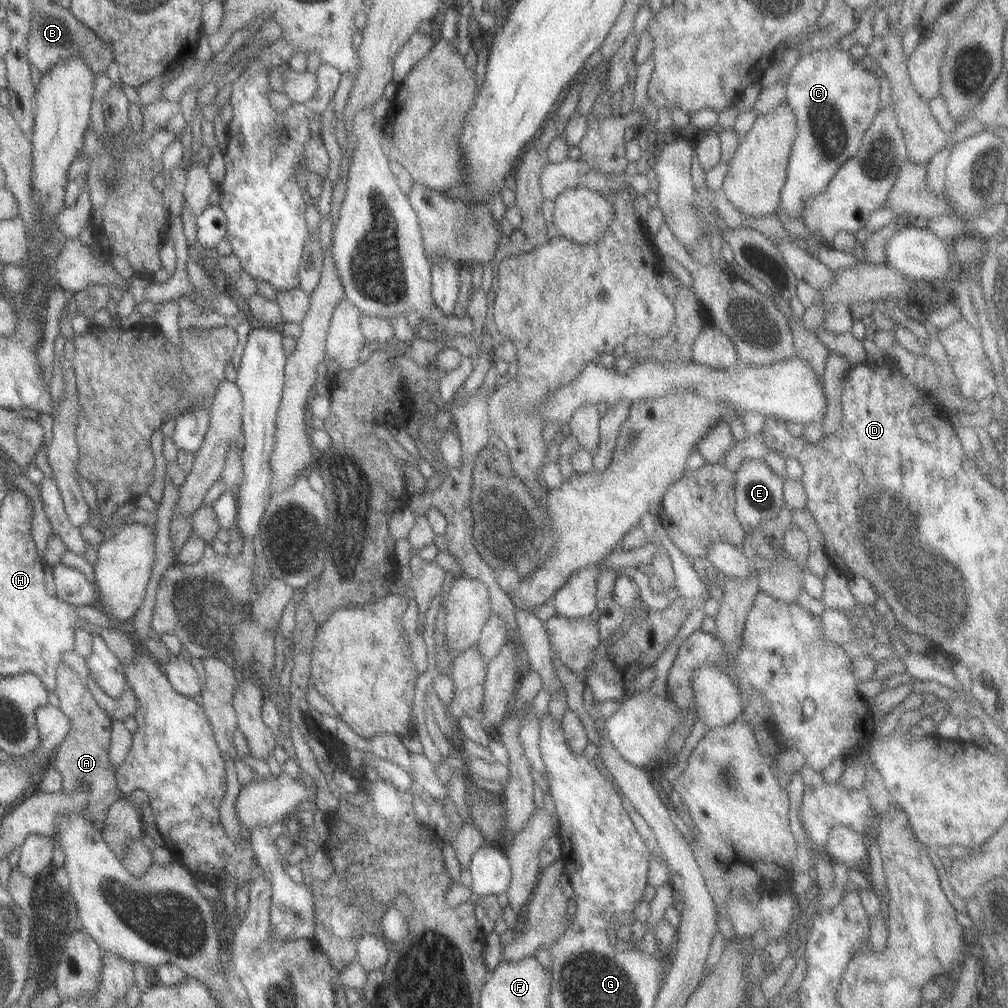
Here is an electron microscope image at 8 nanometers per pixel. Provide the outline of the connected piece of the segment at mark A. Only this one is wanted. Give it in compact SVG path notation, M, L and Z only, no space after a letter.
M63 660L56 668L54 694L59 698L59 707L57 708L66 714L70 729L57 745L55 754L51 756L51 766L61 775L61 791L68 793L73 789L79 789L87 793L88 804L82 812L84 818L103 824L109 805L121 796L116 785L115 768L111 766L107 756L110 717L96 705L89 691L85 689L84 682Z

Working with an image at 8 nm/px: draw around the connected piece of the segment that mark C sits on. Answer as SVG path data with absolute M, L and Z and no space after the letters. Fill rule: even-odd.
M833 44L802 54L786 83L783 101L795 115L796 135L778 206L783 216L798 220L803 216L803 203L819 194L839 166L858 151L863 133L878 113L879 80L859 66L849 51L843 52Z

